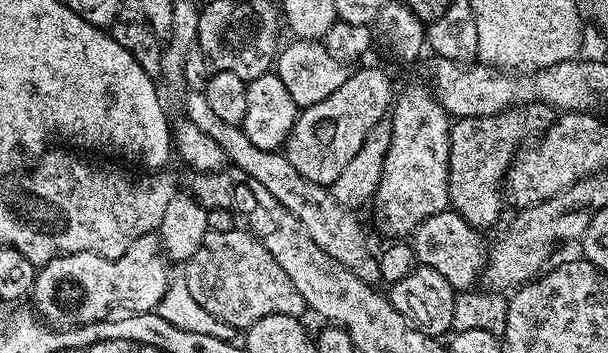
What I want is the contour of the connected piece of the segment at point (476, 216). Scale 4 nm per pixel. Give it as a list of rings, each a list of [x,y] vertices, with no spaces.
[[[531,101],[521,107],[514,107],[501,119],[497,116],[457,118],[450,127],[450,209],[459,213],[473,229],[487,231],[492,228],[502,213],[503,185],[516,152],[515,146],[506,142],[506,132],[514,133],[517,129],[523,129],[526,133],[541,135],[555,120],[555,109],[542,101]]]

